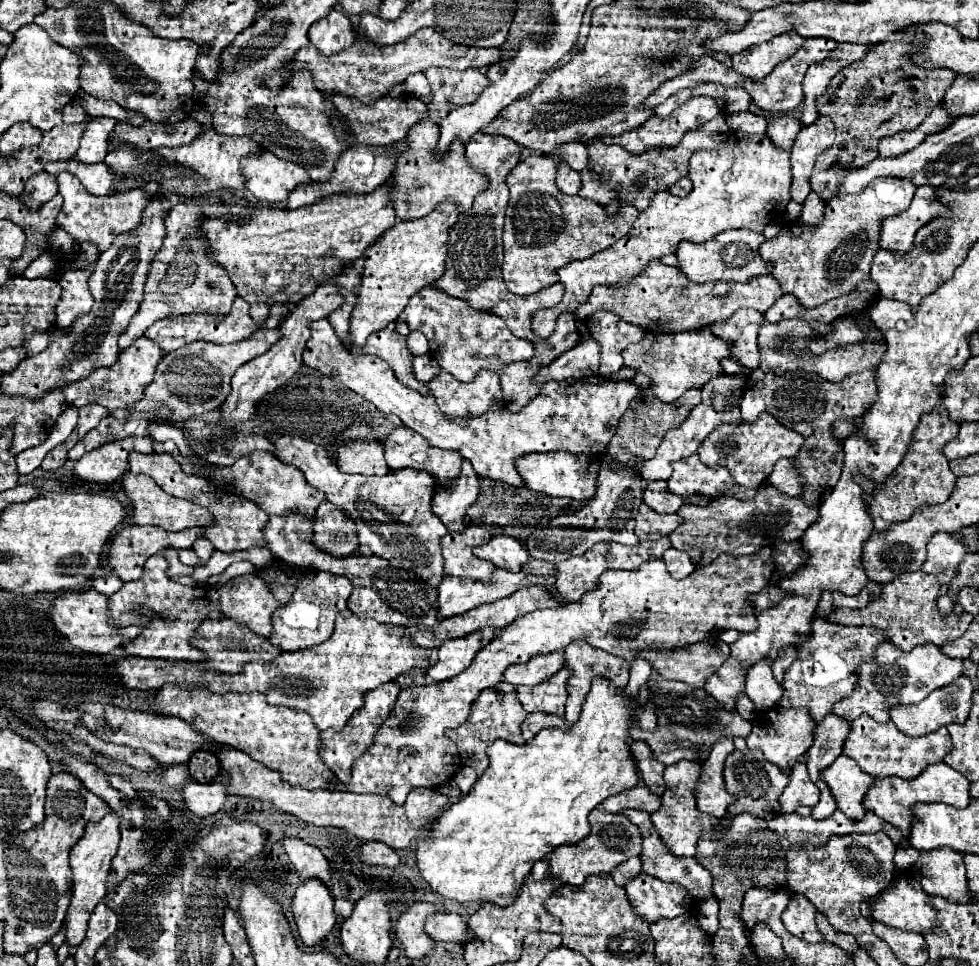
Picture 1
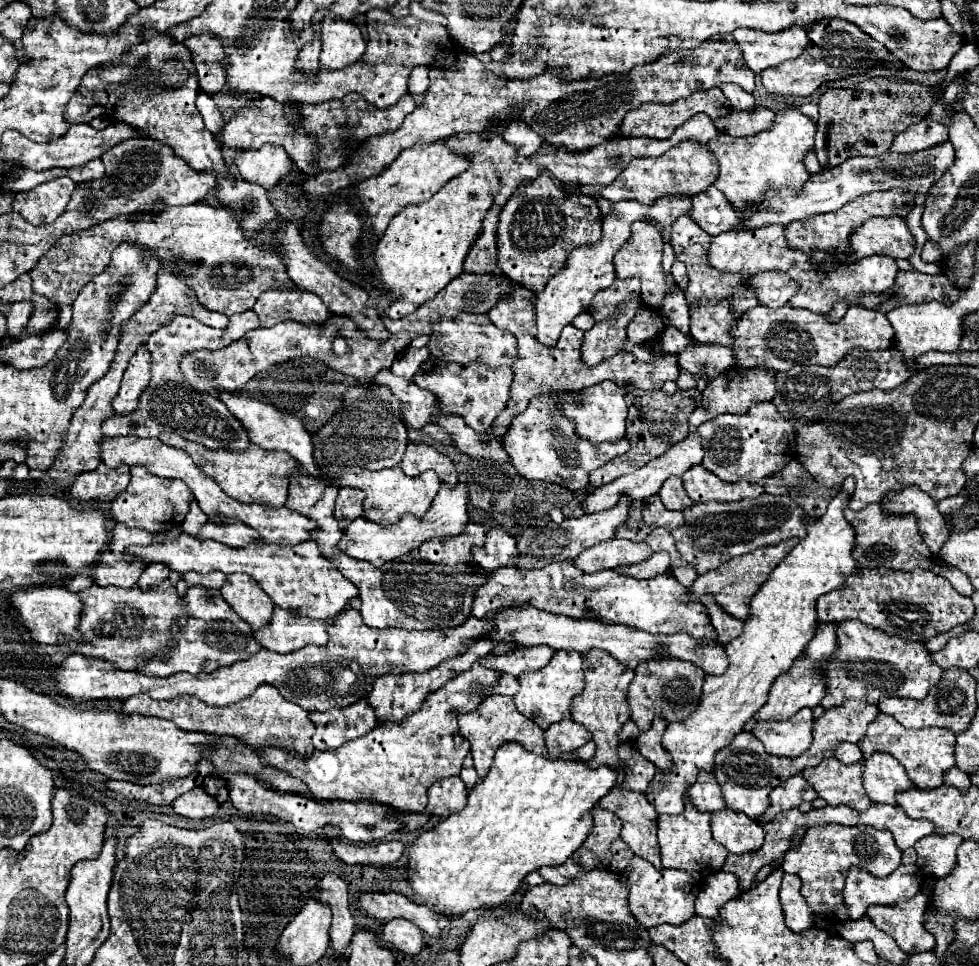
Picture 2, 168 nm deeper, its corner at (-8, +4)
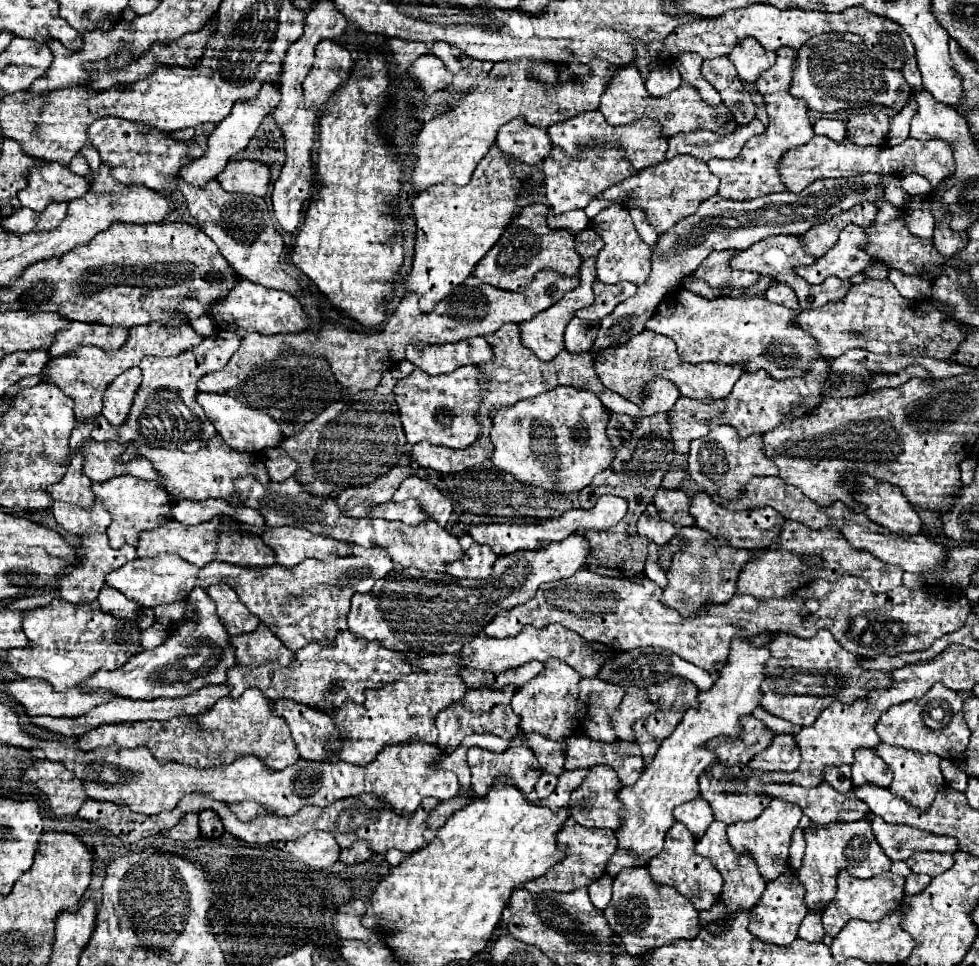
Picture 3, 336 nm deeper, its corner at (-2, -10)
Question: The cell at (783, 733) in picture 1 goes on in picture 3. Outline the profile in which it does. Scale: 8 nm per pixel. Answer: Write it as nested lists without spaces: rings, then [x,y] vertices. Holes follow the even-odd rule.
[[[776,735],[772,745],[750,759],[750,767],[758,771],[796,771],[800,765],[800,747],[794,735]]]

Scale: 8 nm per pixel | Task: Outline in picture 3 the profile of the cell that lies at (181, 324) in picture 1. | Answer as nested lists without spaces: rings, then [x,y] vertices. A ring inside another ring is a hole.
[[[220,331],[206,337],[198,347],[192,347],[190,351],[184,351],[182,355],[174,357],[146,357],[140,361],[142,369],[142,385],[136,391],[132,409],[126,417],[126,423],[114,427],[104,423],[104,419],[98,419],[96,427],[92,429],[94,441],[140,441],[148,447],[164,447],[164,449],[178,449],[186,453],[194,453],[204,443],[214,439],[218,431],[206,419],[204,411],[196,403],[196,383],[202,375],[222,369],[232,353],[240,347],[240,337],[234,335],[234,331]]]

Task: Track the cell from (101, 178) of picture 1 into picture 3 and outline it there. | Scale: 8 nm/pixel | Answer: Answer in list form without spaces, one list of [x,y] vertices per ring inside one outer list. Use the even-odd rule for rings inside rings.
[[[52,161],[30,171],[28,187],[19,191],[17,196],[24,207],[42,211],[52,201],[72,201],[86,195],[88,189],[90,185],[86,177],[74,175],[60,163]]]

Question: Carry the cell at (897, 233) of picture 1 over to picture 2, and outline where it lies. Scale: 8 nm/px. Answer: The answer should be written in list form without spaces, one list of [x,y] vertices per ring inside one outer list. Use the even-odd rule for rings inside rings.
[[[872,217],[850,233],[848,253],[854,259],[870,255],[908,259],[914,253],[914,237],[902,217]]]

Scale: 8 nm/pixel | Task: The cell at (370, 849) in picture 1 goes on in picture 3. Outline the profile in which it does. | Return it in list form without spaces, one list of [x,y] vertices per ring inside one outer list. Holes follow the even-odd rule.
[[[310,831],[302,839],[280,841],[278,849],[284,849],[292,853],[296,859],[318,869],[330,869],[338,861],[338,853],[340,853],[338,843],[334,843],[332,835],[324,831]]]

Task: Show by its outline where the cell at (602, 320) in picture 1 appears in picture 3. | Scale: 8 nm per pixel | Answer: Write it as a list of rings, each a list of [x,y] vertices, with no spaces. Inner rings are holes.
[[[596,281],[594,283],[594,303],[586,309],[580,309],[576,313],[576,317],[580,319],[586,319],[586,321],[600,321],[604,319],[608,313],[612,313],[612,309],[622,303],[628,297],[633,296],[636,293],[637,286],[632,283],[616,283],[616,285],[606,285],[606,283],[600,283]]]

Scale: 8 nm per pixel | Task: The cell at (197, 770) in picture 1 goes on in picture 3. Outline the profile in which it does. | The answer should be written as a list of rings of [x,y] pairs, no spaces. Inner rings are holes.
[[[202,811],[200,813],[200,831],[204,837],[220,837],[224,827],[222,827],[222,821],[220,821],[220,815],[216,811]]]

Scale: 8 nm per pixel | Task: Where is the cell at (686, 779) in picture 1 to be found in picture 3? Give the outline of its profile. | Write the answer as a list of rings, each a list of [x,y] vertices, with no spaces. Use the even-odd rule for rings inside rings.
[[[674,823],[666,833],[664,849],[654,859],[650,859],[648,871],[654,883],[676,887],[698,911],[702,911],[708,909],[720,897],[722,875],[718,875],[718,869],[710,863],[710,859],[698,855],[694,847],[696,847],[696,837],[690,835],[684,823]]]

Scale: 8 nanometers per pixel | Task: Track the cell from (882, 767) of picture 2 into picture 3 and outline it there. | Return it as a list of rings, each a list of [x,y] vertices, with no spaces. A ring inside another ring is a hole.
[[[858,749],[856,761],[852,763],[852,783],[860,787],[862,783],[874,783],[878,787],[890,787],[892,771],[874,753],[874,749]]]

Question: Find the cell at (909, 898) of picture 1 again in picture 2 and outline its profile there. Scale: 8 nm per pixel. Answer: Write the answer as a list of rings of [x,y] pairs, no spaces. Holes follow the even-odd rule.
[[[900,865],[896,869],[896,873],[890,873],[888,877],[874,877],[868,869],[862,867],[850,867],[848,877],[846,877],[846,885],[844,885],[844,905],[848,907],[848,917],[850,919],[860,919],[866,909],[870,905],[892,905],[900,899],[908,899],[914,897],[920,887],[924,883],[924,875],[920,873],[920,869],[916,869],[916,865]]]

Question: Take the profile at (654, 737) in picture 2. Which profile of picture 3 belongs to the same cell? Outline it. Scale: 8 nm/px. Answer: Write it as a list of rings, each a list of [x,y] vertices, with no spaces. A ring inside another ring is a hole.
[[[678,677],[666,679],[666,681],[662,681],[662,683],[652,685],[652,687],[648,689],[648,693],[650,693],[650,699],[652,699],[654,703],[662,705],[662,707],[660,707],[658,713],[650,715],[648,719],[638,719],[638,721],[634,723],[636,743],[638,743],[640,749],[642,749],[644,765],[650,765],[650,761],[652,761],[654,755],[656,755],[658,745],[662,743],[664,737],[668,737],[668,735],[674,731],[674,727],[680,723],[684,711],[686,711],[688,707],[698,707],[698,689],[694,687],[694,683],[690,683],[690,681],[686,681],[686,679],[678,679]]]

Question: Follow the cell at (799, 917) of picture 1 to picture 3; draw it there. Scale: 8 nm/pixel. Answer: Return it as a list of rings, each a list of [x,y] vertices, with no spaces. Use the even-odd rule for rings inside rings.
[[[788,871],[766,885],[760,901],[754,907],[750,931],[764,943],[790,945],[798,937],[798,927],[800,927],[802,919],[806,917],[806,913],[808,913],[808,909],[804,905],[804,887],[800,885],[796,873]]]

